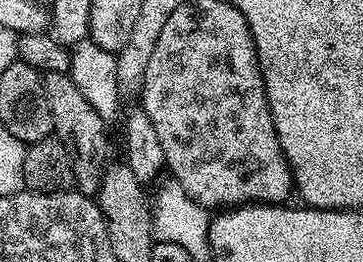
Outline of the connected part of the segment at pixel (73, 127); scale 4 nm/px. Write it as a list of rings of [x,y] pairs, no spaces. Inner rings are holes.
[[[51,71],[45,76],[44,82],[48,105],[52,109],[53,138],[60,140],[70,155],[74,187],[83,195],[97,196],[102,184],[102,175],[108,166],[108,158],[106,159],[106,150],[110,147],[110,139],[106,136],[108,123],[80,93],[70,80],[69,74]]]

